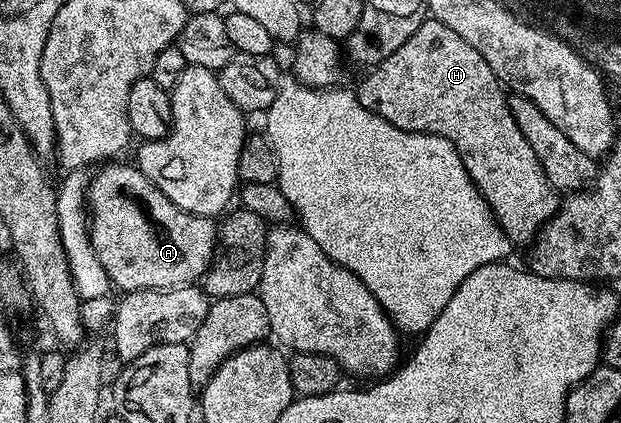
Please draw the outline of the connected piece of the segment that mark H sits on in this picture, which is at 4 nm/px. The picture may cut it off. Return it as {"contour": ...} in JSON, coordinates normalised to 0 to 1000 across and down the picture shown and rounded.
{"contour":[[[689,43],[683,47],[678,61],[671,61],[671,71],[652,102],[639,109],[639,118],[633,118],[633,128],[626,128],[626,137],[620,137],[610,151],[602,154],[593,170],[597,173],[580,194],[578,208],[575,206],[575,225],[581,251],[588,251],[588,260],[620,279],[620,288],[626,288],[654,312],[688,312],[692,322],[717,326],[738,355],[739,371],[755,411],[755,421],[762,421],[768,449],[778,461],[784,485],[791,489],[791,504],[797,508],[797,522],[804,527],[810,551],[823,565],[824,579],[853,579],[860,570],[862,551],[897,499],[903,473],[895,447],[889,444],[884,421],[878,421],[878,402],[871,402],[871,383],[865,383],[865,364],[858,364],[852,336],[845,336],[845,317],[839,317],[839,298],[833,298],[833,288],[823,267],[823,241],[818,220],[813,215],[812,201],[805,199],[794,175],[794,165],[787,165],[787,147],[781,147],[781,137],[775,137],[775,128],[768,128],[768,118],[762,118],[762,109],[755,109],[755,99],[749,99],[749,90],[742,90],[742,80],[729,80],[729,71],[723,71],[723,61],[717,61],[704,45]]]}

